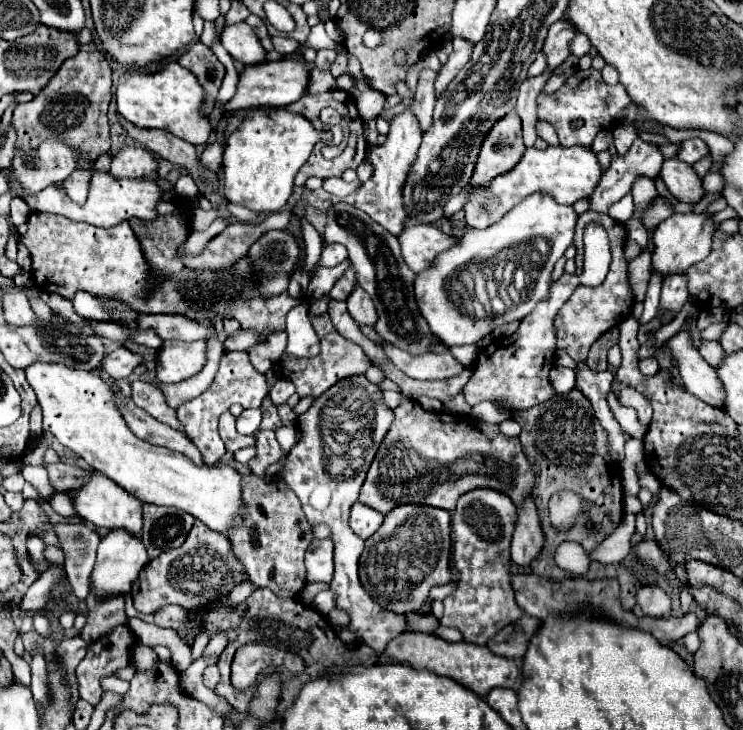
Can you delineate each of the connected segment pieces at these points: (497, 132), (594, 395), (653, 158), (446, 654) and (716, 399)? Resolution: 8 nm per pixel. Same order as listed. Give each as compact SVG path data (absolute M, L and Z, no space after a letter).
M513 111L509 117L501 117L497 125L485 135L481 153L473 171L473 185L489 185L497 175L513 169L525 151L521 139L521 119Z
M577 361L577 389L583 391L583 395L591 401L597 419L601 421L601 425L607 429L609 433L609 453L615 461L623 461L623 445L625 439L621 435L621 427L617 423L617 419L613 417L609 405L607 405L607 393L611 391L611 381L613 375L611 371L595 371L591 369L585 361Z
M637 137L629 149L629 153L621 157L613 157L611 167L605 171L605 177L601 177L601 185L593 191L589 211L607 213L613 203L617 203L625 193L629 193L631 183L637 175L655 177L659 175L663 163L663 155L659 151L657 143L647 143L641 137Z
M419 631L399 633L393 641L389 641L385 655L393 657L401 663L409 663L415 669L429 669L439 675L447 675L481 697L485 697L493 687L513 689L517 683L515 679L519 677L519 663L517 663L517 671L515 671L513 659L493 655L487 647L479 647L479 645L473 645L467 641L459 641L459 643L441 641L433 633L419 633Z
M681 331L671 339L667 339L663 347L671 353L681 373L681 379L685 383L685 389L709 405L721 407L723 405L721 399L725 399L723 385L717 379L717 373L713 371L713 367L695 349L691 341L691 333Z

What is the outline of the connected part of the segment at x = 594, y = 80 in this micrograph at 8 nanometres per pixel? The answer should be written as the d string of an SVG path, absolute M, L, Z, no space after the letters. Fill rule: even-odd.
M577 69L571 77L565 79L563 87L557 89L555 93L539 93L537 95L537 117L541 121L547 121L555 127L559 141L563 147L571 145L585 145L591 147L595 135L607 125L617 125L619 123L619 113L631 103L631 97L625 93L623 85L607 85L601 77L601 71L597 69ZM573 119L583 119L585 125L581 129L571 129Z

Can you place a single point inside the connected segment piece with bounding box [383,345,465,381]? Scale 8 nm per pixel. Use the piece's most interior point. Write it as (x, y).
(430, 366)

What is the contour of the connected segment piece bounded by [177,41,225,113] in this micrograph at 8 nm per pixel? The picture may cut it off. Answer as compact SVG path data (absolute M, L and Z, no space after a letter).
M199 41L193 43L189 47L189 51L185 51L177 59L177 63L195 73L195 77L199 79L199 83L205 91L203 113L211 113L213 111L213 101L217 97L217 91L219 91L223 75L225 75L225 67L219 63L219 59L213 55L213 51Z

